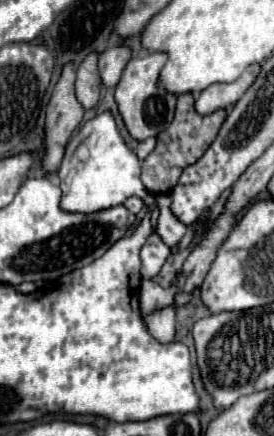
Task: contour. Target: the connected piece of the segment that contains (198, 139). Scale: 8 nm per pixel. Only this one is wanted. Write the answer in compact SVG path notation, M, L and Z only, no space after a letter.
M181 94L177 98L177 110L175 110L175 120L169 124L167 130L163 130L157 136L157 146L155 150L143 160L143 174L141 180L145 184L145 188L149 190L149 194L163 194L163 192L171 192L171 188L177 184L183 168L195 164L205 150L211 146L211 142L215 140L227 112L225 110L217 110L209 116L199 116L193 108L193 94Z

